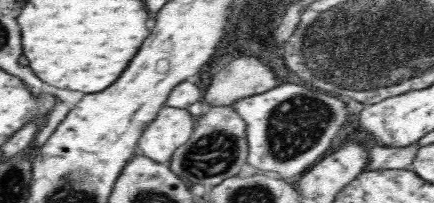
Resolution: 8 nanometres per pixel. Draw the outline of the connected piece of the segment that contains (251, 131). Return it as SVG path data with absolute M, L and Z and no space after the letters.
M285 82L281 86L277 85L267 92L241 98L230 108L245 121L247 163L261 171L276 172L281 179L297 178L304 175L309 167L321 160L325 150L333 144L333 138L337 136L337 132L341 130L341 126L349 118L347 106L334 95L324 94L321 90L306 84L297 85L289 84L289 82Z

